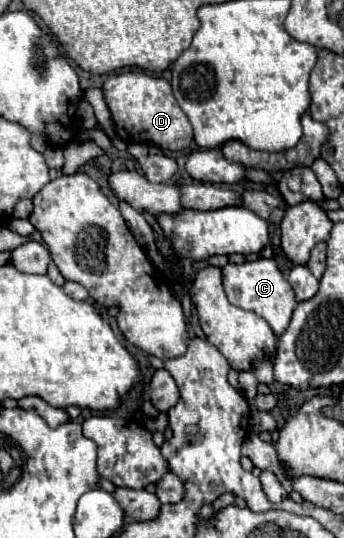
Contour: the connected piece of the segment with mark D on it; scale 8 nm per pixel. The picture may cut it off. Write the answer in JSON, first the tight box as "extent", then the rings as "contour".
{"extent":[103,71,193,151],"contour":[[[125,71],[107,77],[103,83],[103,95],[111,109],[117,137],[127,145],[133,143],[155,143],[165,151],[179,151],[189,147],[193,129],[187,115],[177,105],[171,85],[163,77],[153,77],[143,71]]]}

